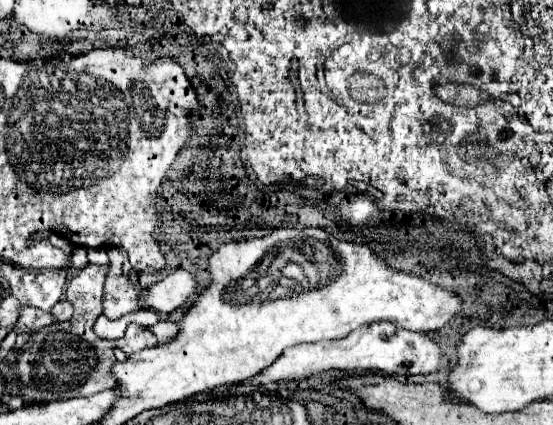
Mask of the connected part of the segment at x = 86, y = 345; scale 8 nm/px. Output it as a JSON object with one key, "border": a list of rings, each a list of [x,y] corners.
{"border":[[[88,263],[84,269],[80,269],[80,273],[74,279],[70,279],[66,285],[66,299],[74,307],[72,319],[64,323],[54,323],[50,327],[32,333],[24,349],[18,353],[16,371],[22,383],[20,395],[30,405],[106,391],[116,385],[116,379],[112,379],[110,373],[110,367],[116,363],[114,349],[122,349],[124,353],[134,353],[158,345],[158,339],[150,331],[134,323],[128,325],[126,335],[118,341],[104,341],[92,331],[94,321],[102,313],[102,289],[106,275],[108,275],[108,265]]]}

